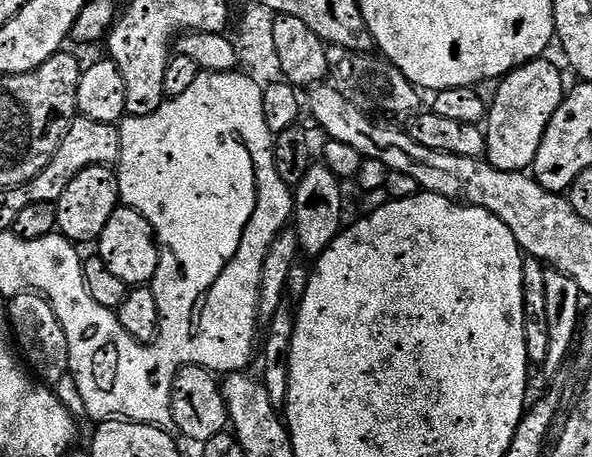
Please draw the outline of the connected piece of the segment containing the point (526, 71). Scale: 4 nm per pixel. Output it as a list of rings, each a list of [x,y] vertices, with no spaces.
[[[546,57],[532,58],[505,74],[497,84],[499,87],[488,105],[489,111],[486,115],[484,131],[485,142],[490,145],[514,143],[516,157],[524,165],[531,162],[549,119],[553,117],[554,111],[564,98],[562,77],[557,67],[548,59]]]

